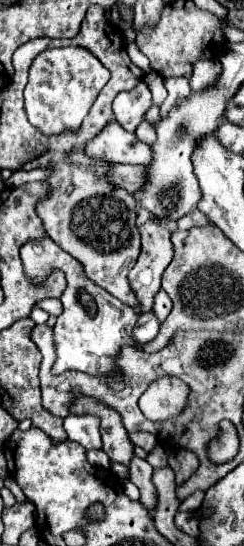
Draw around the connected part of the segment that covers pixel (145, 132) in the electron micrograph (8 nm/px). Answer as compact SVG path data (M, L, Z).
M140 123L136 127L136 137L142 141L142 143L154 143L154 129L150 123Z

